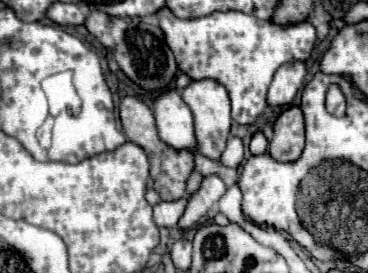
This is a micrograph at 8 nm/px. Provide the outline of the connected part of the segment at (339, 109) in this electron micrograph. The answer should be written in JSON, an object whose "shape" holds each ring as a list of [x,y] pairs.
{"shape":[[[332,85],[326,93],[326,109],[328,113],[332,115],[342,115],[344,109],[346,109],[346,101],[344,101],[344,95],[340,93],[338,85]]]}

